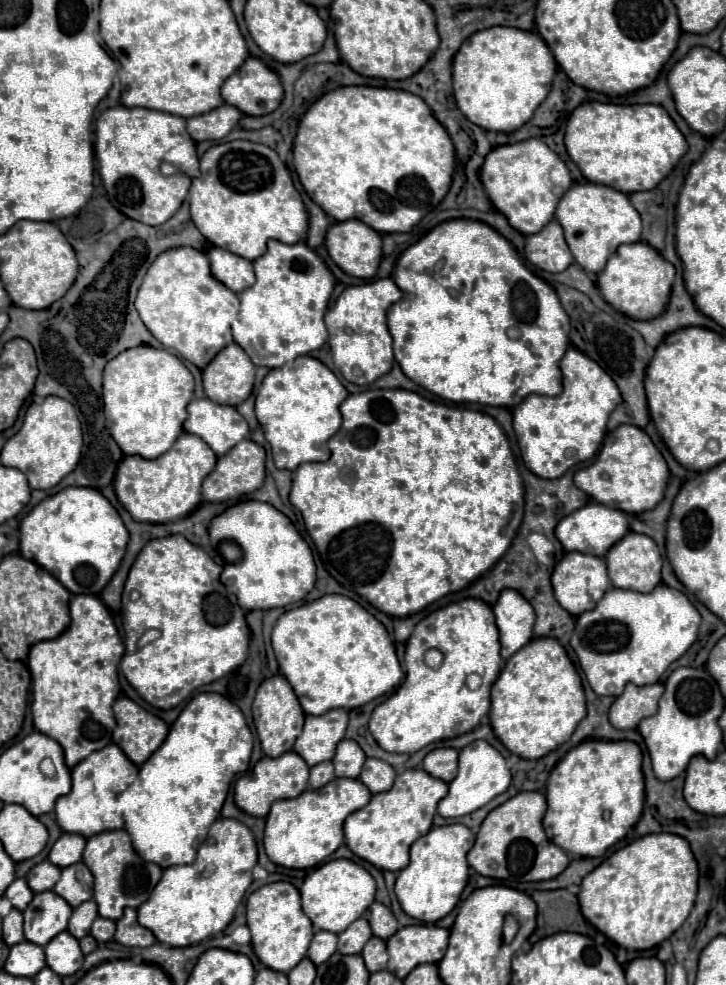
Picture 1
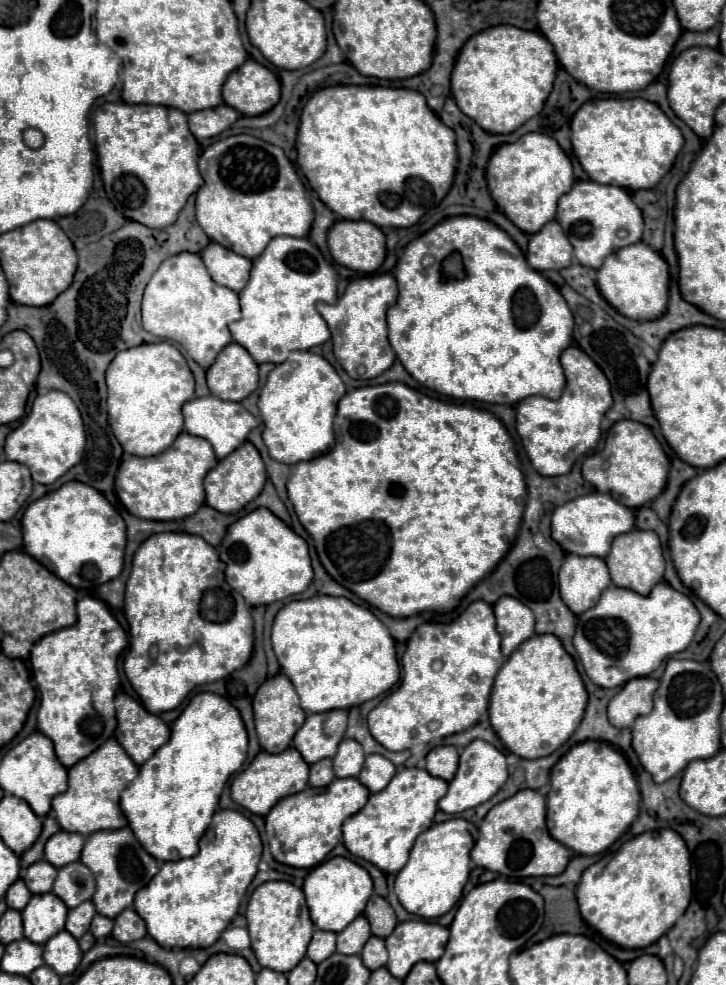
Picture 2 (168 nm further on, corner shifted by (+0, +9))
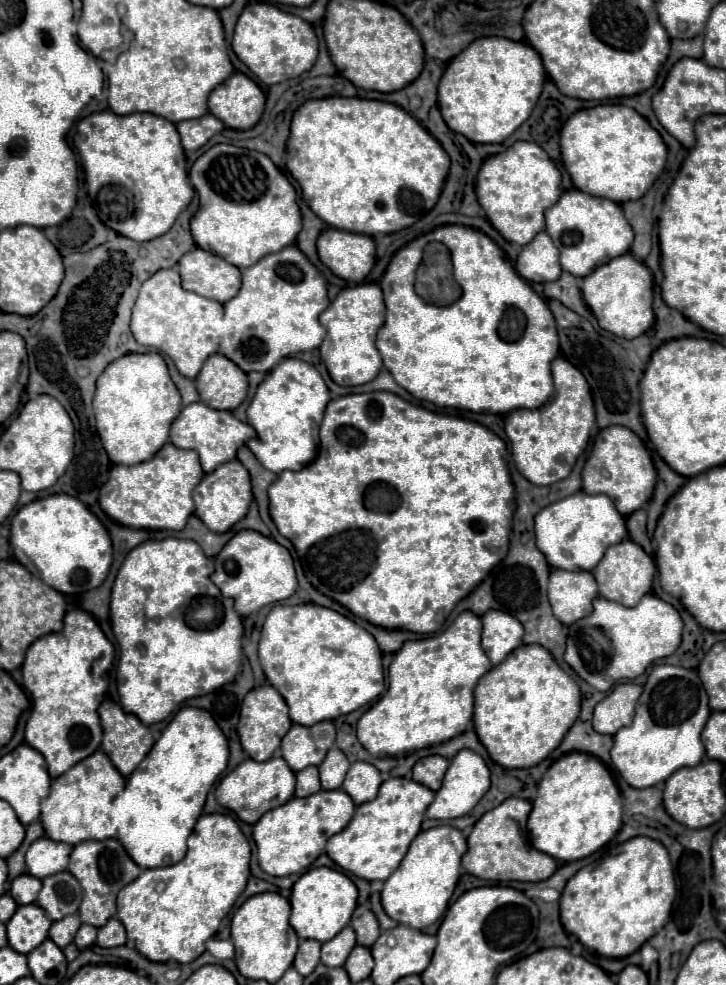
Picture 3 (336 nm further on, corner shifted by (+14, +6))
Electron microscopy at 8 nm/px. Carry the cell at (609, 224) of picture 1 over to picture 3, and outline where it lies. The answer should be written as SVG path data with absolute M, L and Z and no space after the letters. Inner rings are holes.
M576 188L566 190L560 200L548 208L546 232L560 250L562 268L574 276L588 276L600 264L626 254L634 240L634 232L624 218L620 204L580 192Z

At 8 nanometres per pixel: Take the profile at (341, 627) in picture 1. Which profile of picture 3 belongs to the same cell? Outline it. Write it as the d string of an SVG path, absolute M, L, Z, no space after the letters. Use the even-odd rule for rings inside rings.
M312 602L274 606L264 620L258 654L268 682L284 696L292 722L302 726L348 714L384 690L383 653L374 636L336 610Z

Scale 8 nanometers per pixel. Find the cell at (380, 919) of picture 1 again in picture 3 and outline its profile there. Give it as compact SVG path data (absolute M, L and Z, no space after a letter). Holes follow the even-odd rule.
M358 906L354 910L350 926L356 932L358 944L364 944L366 948L372 946L376 942L376 938L380 936L380 924L378 924L374 912L370 908L366 908L366 906Z

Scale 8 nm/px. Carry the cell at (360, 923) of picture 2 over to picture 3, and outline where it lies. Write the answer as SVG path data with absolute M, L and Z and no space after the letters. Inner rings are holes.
M350 926L342 928L332 940L322 944L322 962L336 968L344 966L344 960L348 958L348 952L356 946L356 934L352 932Z

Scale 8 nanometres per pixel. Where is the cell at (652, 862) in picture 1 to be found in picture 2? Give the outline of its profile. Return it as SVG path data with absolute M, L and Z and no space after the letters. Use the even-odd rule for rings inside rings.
M646 831L626 841L608 863L590 865L576 889L580 915L588 925L620 947L644 949L656 943L690 903L690 853L676 831Z

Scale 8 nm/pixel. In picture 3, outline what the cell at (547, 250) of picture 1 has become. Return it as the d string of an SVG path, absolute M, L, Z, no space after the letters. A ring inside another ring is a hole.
M538 232L532 242L528 242L516 260L518 274L528 282L550 282L562 272L560 252L552 244L546 232Z

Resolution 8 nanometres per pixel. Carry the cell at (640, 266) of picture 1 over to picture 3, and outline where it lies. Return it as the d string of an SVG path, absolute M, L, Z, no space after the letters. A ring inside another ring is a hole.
M630 252L616 256L616 260L610 260L588 274L582 284L582 296L598 318L600 328L620 338L636 338L648 332L655 323L652 312L652 272Z

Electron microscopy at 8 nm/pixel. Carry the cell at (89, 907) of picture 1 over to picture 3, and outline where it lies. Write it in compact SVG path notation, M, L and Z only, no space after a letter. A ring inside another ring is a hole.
M72 914L72 916L66 916L64 920L52 922L52 926L50 926L50 940L54 940L60 948L68 946L74 940L74 934L80 928L80 924L82 922L80 922L78 914Z

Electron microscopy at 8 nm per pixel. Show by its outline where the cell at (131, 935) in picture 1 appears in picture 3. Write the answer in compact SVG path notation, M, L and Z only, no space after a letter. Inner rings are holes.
M118 918L108 920L108 924L104 924L98 930L98 942L96 944L102 948L114 948L114 946L126 944L126 930Z

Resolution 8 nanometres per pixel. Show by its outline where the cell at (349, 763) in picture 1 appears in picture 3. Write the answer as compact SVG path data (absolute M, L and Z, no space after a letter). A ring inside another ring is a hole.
M332 746L328 750L328 756L324 758L324 762L318 766L320 770L320 782L324 790L336 790L342 786L344 776L350 768L348 758L344 756L344 752L338 746Z

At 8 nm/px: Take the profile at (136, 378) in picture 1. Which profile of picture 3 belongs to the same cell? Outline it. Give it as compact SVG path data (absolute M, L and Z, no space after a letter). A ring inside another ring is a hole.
M156 352L120 356L96 380L92 414L98 436L114 464L138 464L152 458L166 442L182 400L164 358Z

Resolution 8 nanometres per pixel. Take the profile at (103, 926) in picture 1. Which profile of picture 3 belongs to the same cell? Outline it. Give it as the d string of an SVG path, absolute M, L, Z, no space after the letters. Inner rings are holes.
M82 924L80 930L76 932L76 938L74 938L76 946L82 950L82 948L88 948L96 942L96 928L90 926L90 924Z

